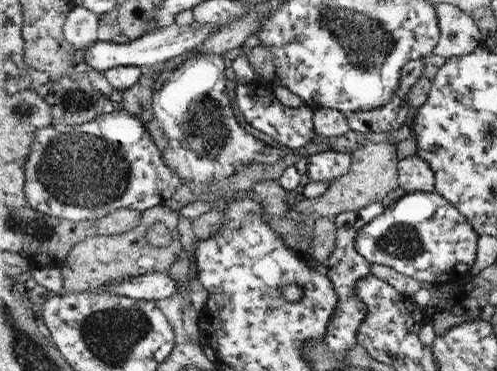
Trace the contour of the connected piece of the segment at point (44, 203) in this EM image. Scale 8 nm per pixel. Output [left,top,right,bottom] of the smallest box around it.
[26,109,187,224]

